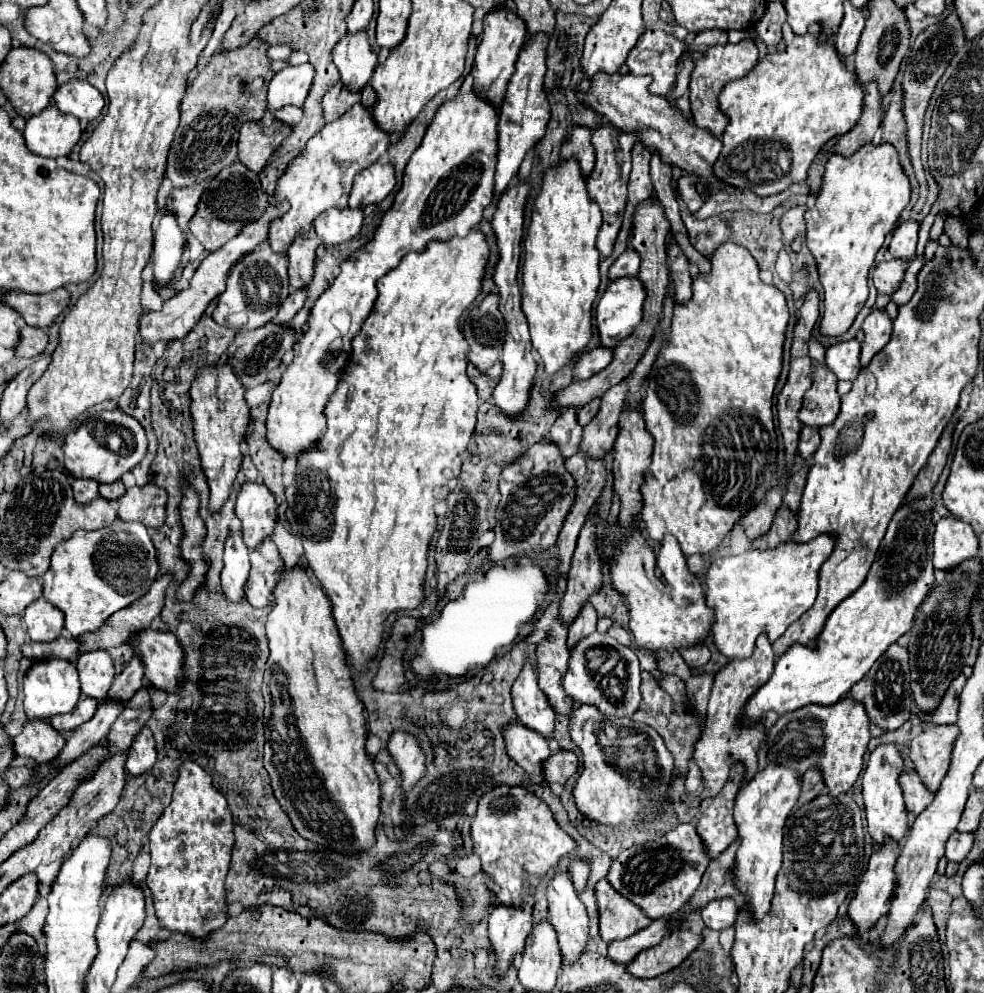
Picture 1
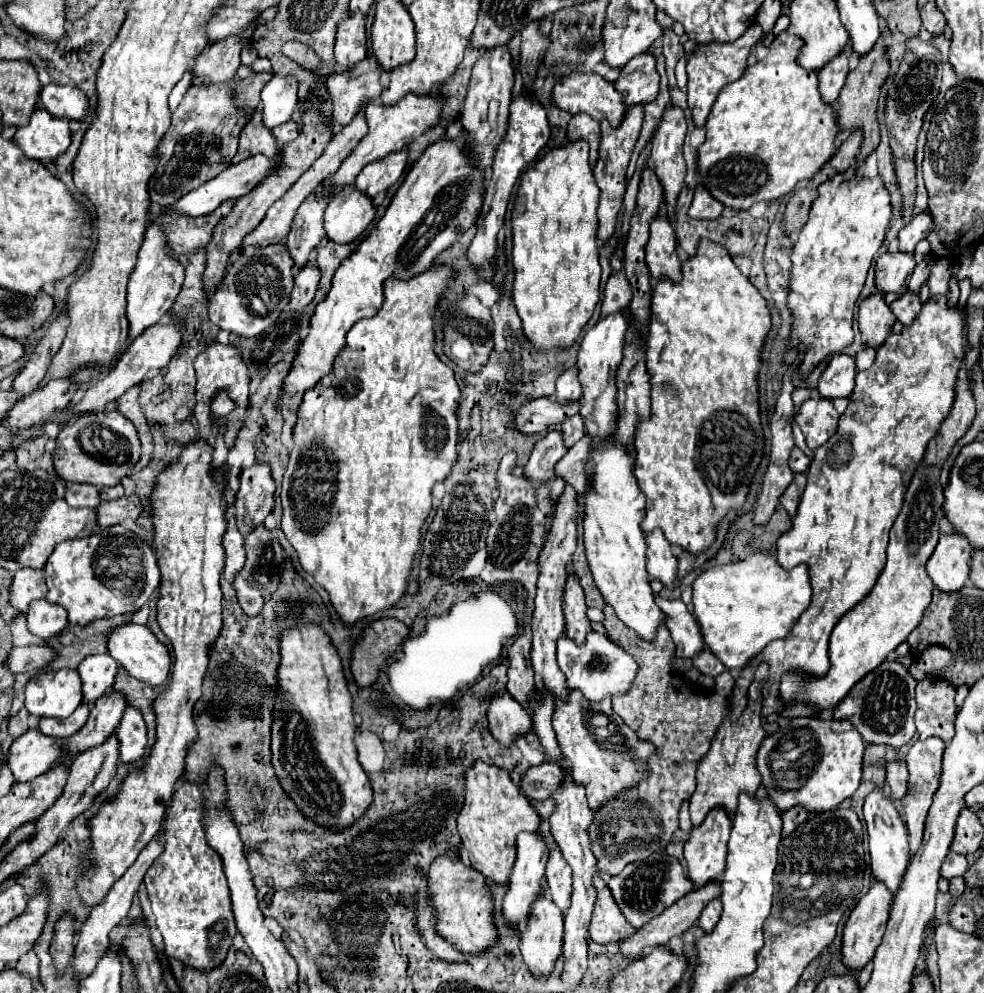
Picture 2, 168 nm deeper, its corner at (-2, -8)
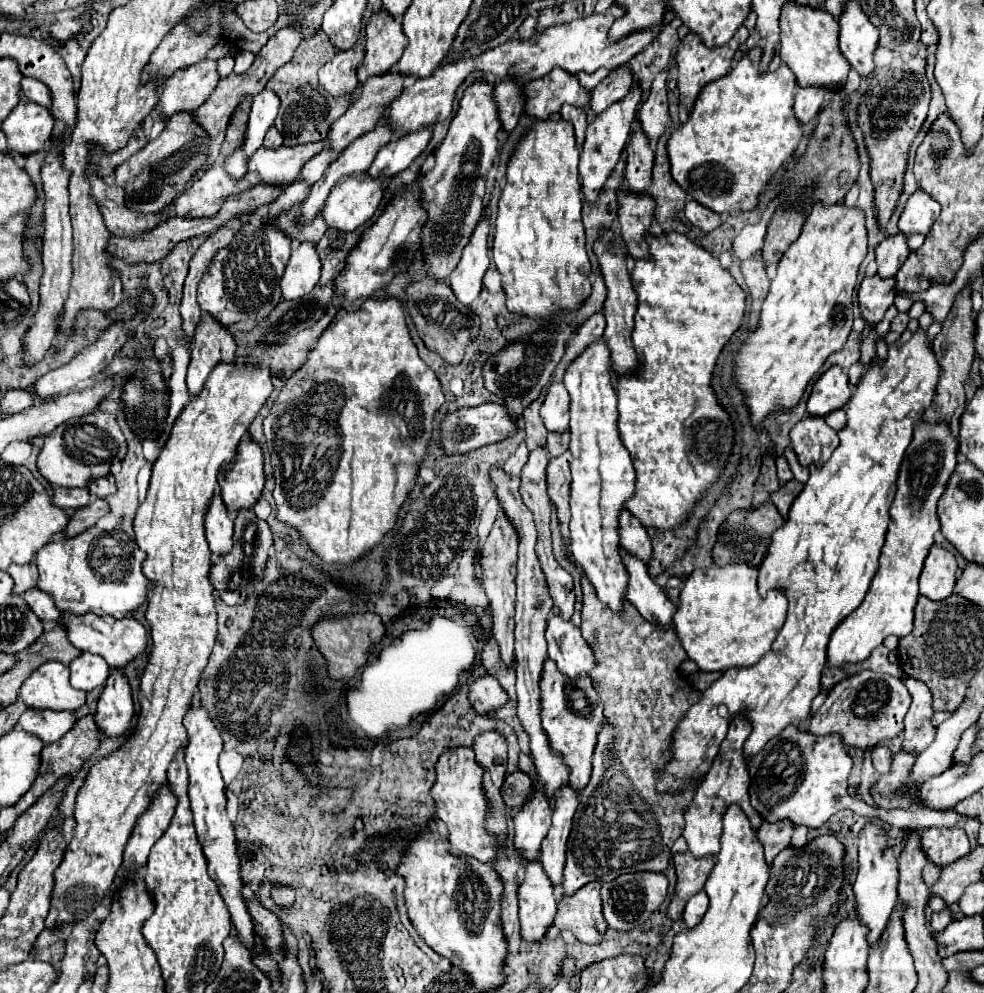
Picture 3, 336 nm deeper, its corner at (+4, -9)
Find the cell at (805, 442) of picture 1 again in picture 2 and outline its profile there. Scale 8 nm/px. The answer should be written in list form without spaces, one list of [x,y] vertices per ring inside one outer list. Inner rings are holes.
[[[794,447],[792,449],[792,455],[790,455],[790,469],[794,471],[794,473],[804,473],[804,471],[808,471],[808,465],[810,465],[810,459],[798,449],[798,447]]]

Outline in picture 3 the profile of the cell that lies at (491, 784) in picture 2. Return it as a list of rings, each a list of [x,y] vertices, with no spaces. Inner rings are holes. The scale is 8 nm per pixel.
[[[458,746],[444,752],[436,762],[436,782],[430,790],[436,804],[438,818],[448,826],[448,842],[452,852],[474,856],[476,860],[492,862],[496,858],[494,836],[484,830],[484,816],[488,812],[488,802],[482,792],[482,768],[474,760],[474,750]]]

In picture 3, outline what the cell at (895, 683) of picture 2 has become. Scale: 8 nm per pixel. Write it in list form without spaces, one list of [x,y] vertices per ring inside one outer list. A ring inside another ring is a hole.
[[[862,670],[832,686],[828,698],[812,716],[808,732],[814,736],[840,734],[844,746],[854,746],[862,750],[874,748],[874,744],[902,734],[902,720],[910,708],[910,700],[912,698],[900,678]]]

